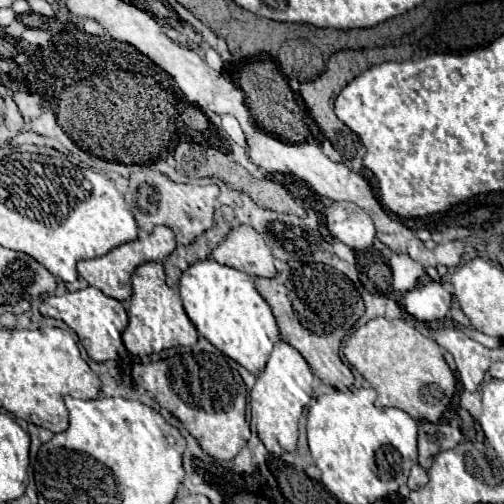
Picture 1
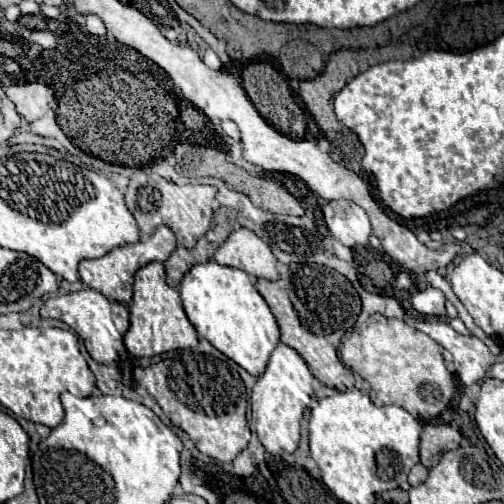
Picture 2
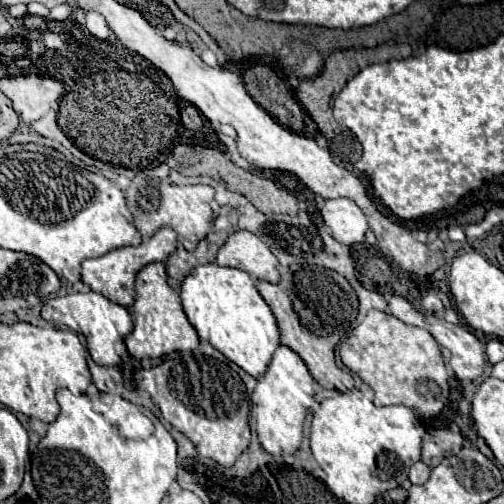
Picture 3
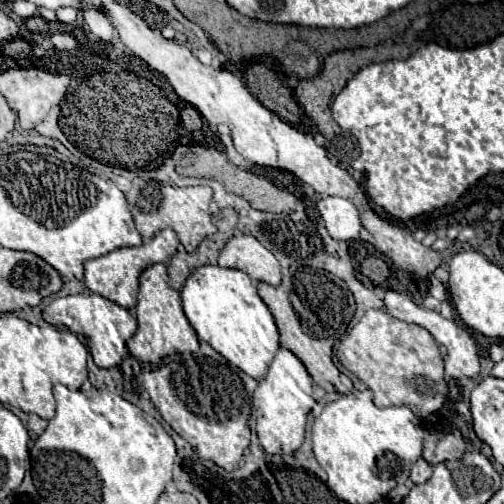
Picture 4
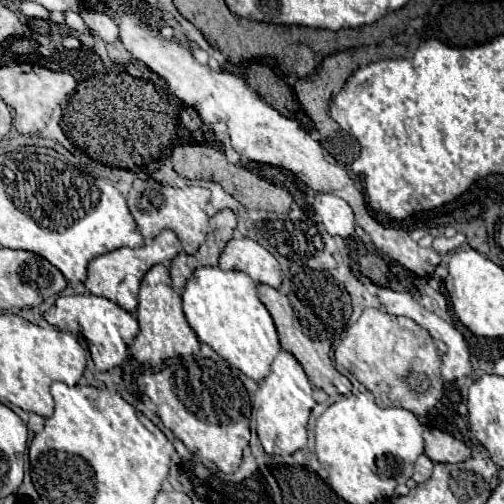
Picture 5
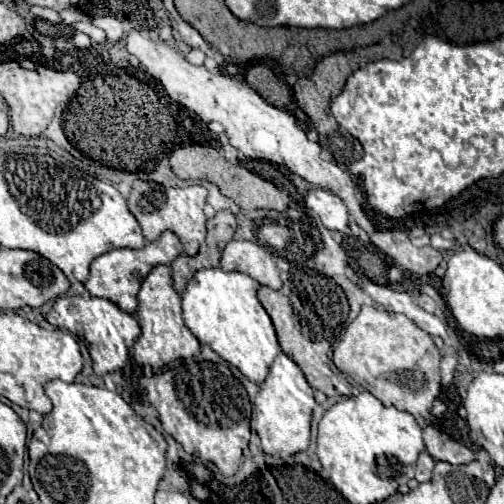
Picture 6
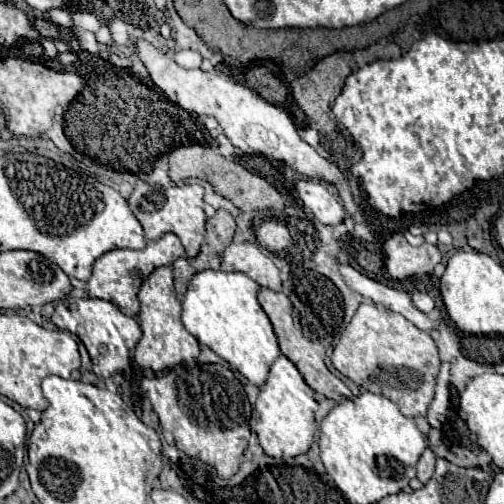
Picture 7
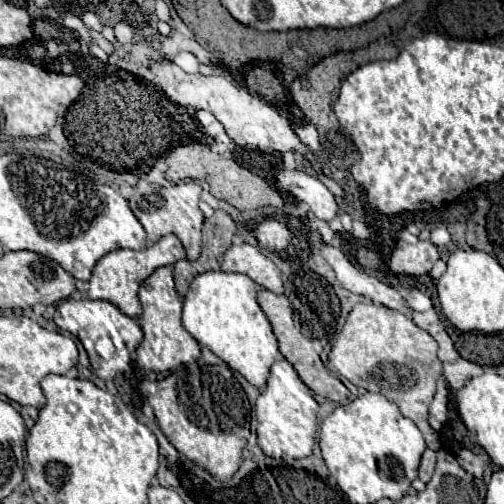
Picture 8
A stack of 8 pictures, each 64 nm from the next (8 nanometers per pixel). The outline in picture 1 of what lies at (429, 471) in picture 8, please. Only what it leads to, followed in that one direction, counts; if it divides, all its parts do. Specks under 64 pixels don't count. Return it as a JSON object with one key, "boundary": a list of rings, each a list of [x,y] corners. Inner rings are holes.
{"boundary":[[[416,464],[416,466],[412,468],[410,476],[408,476],[408,488],[410,488],[410,490],[418,490],[418,488],[422,488],[426,482],[428,482],[426,470],[424,470],[420,464]]]}

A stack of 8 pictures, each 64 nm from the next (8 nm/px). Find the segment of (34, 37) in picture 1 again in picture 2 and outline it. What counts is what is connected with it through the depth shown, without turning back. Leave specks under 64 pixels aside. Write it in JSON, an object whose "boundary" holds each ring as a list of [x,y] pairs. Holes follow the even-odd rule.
{"boundary":[[[34,30],[30,38],[44,49],[54,49],[57,46],[56,36],[48,30]]]}

